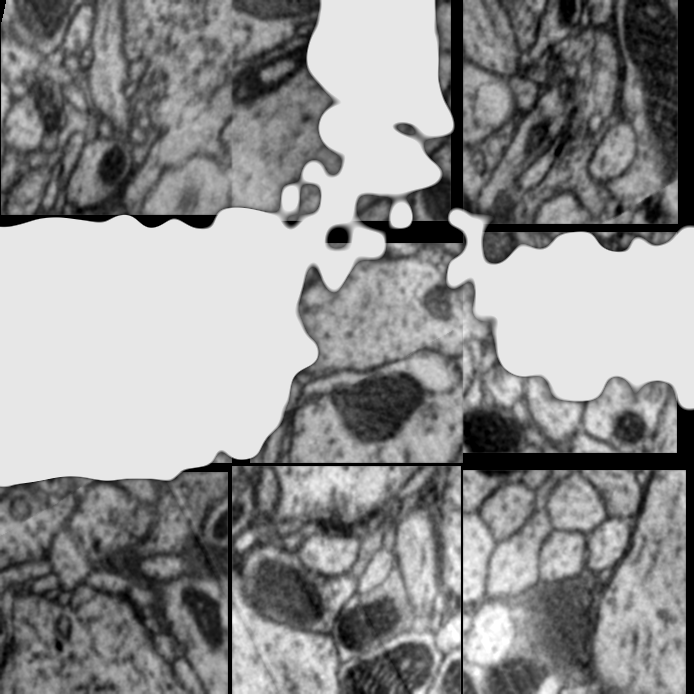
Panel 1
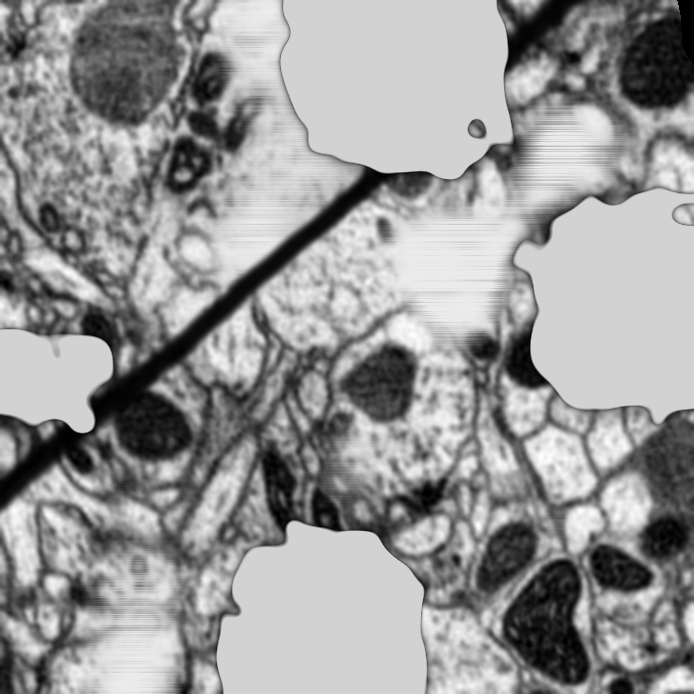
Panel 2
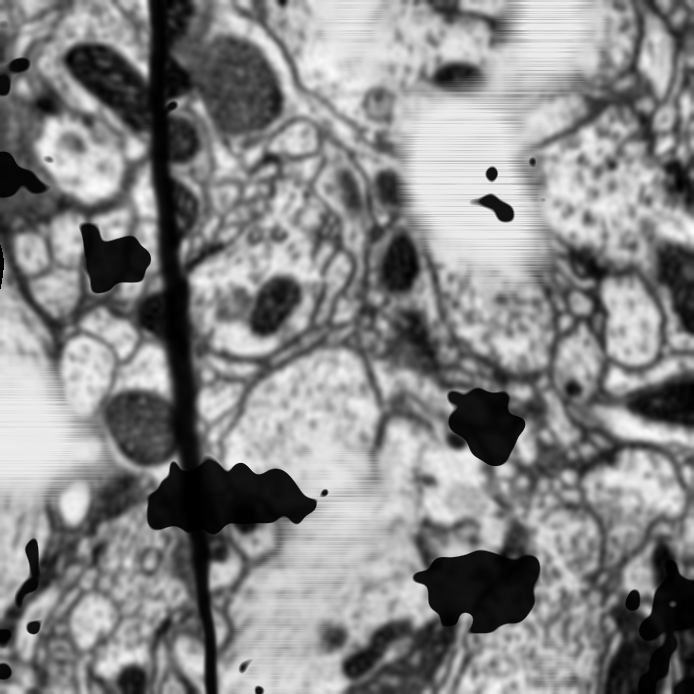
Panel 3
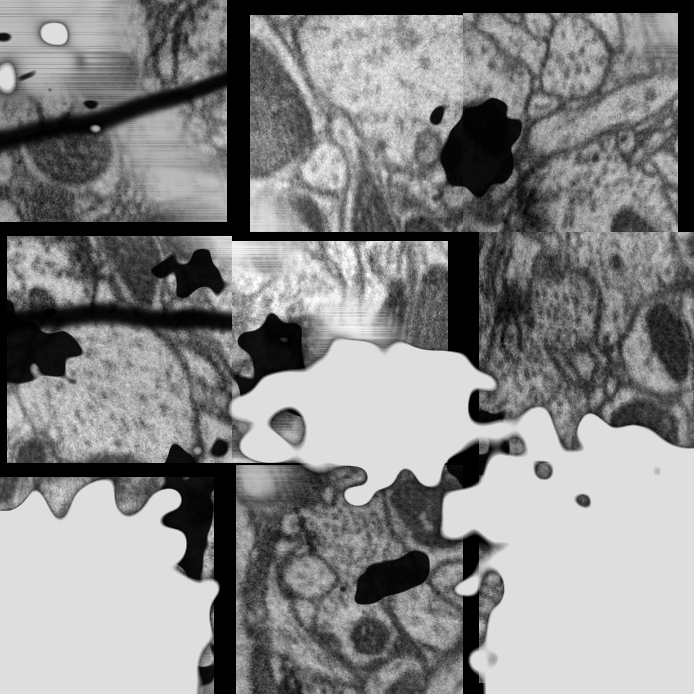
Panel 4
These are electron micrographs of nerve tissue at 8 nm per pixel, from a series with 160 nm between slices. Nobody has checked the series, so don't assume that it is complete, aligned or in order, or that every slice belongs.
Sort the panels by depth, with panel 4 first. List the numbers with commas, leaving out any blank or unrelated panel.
4, 3, 2, 1

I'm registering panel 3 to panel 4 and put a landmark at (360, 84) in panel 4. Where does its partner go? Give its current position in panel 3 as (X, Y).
(328, 69)

